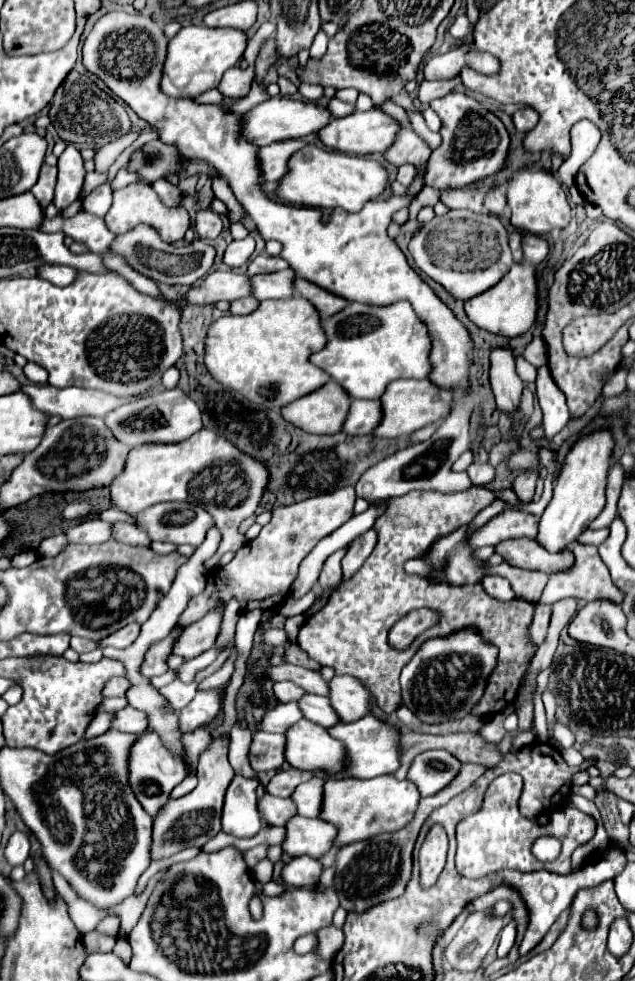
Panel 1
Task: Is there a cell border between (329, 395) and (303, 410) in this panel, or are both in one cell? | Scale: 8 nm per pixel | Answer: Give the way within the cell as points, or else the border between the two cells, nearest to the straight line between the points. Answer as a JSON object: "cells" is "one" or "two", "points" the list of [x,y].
{"cells":"one","points":[[314,400]]}

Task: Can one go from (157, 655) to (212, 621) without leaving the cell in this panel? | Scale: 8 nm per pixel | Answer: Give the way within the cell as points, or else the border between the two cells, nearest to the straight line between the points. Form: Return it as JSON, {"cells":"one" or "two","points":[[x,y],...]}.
{"cells":"two","points":[[173,653],[175,641],[177,640],[177,637],[179,637],[179,635],[181,635],[182,632],[184,632],[186,626]]}

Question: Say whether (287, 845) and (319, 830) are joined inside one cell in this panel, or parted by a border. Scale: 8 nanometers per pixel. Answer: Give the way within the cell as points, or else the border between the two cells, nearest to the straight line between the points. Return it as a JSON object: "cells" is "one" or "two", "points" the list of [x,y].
{"cells":"one","points":[[318,834]]}

